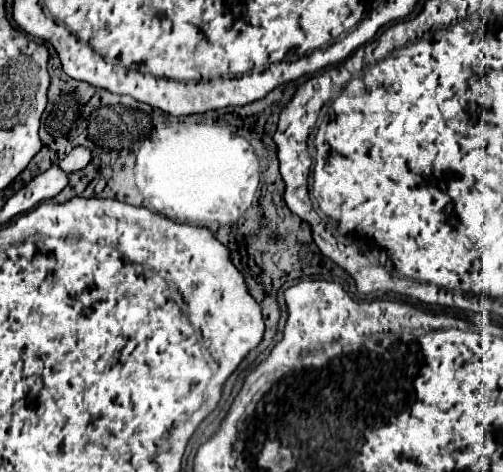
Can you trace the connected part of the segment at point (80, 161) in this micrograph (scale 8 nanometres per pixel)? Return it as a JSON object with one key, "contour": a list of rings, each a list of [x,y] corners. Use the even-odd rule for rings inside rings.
{"contour":[[[74,147],[74,149],[58,163],[58,167],[60,167],[62,171],[66,171],[68,175],[72,175],[72,173],[76,173],[76,171],[82,171],[88,163],[90,163],[90,149],[86,149],[86,147]]]}

